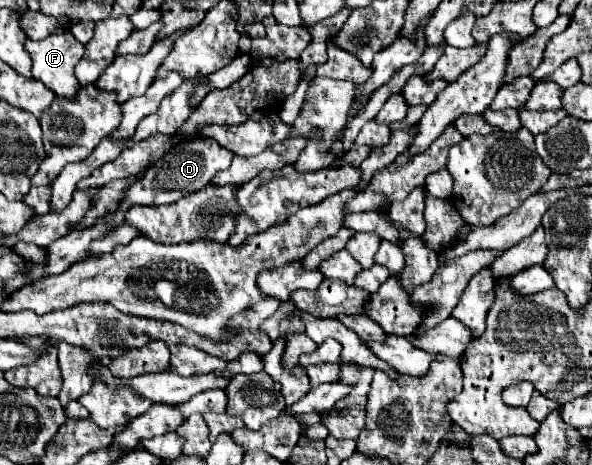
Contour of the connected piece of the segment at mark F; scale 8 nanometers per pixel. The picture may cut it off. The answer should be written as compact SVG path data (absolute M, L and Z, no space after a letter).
M57 26L57 30L53 34L49 34L47 38L43 38L43 40L29 40L27 38L25 40L25 50L29 52L29 56L33 60L33 68L31 68L33 78L41 80L57 96L65 96L65 98L75 96L75 92L79 90L79 84L75 80L73 70L75 70L77 62L83 58L85 46L81 42L77 42L69 30L65 30L63 26Z

